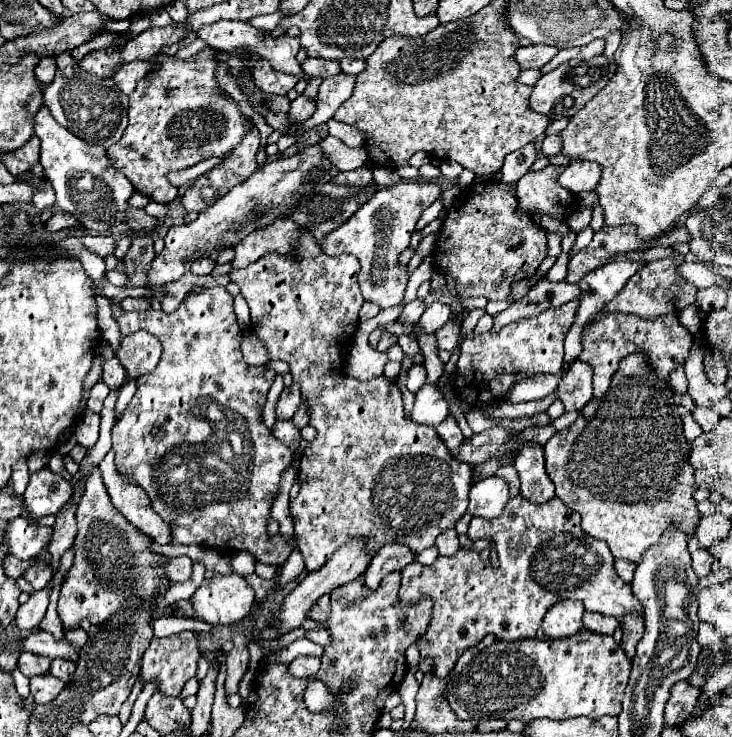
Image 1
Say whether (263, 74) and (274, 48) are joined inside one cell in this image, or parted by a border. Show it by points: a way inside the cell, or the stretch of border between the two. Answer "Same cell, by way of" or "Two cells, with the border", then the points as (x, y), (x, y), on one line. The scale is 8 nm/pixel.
Two cells, with the border (260, 58), (265, 58), (275, 71), (283, 72), (284, 74), (289, 74), (290, 76), (298, 78), (299, 81)

